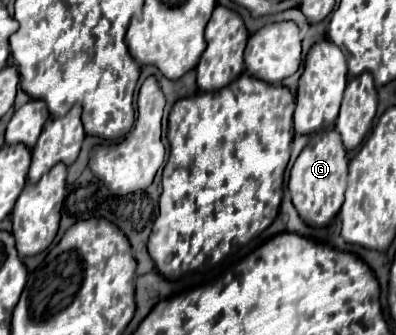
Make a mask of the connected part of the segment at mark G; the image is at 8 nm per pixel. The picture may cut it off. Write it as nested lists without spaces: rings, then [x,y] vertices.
[[[336,130],[314,132],[306,148],[300,152],[296,164],[292,166],[288,182],[292,204],[308,226],[326,226],[338,214],[344,202],[346,174],[348,174],[348,156],[338,132]]]

